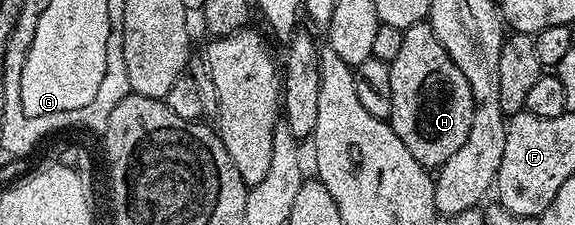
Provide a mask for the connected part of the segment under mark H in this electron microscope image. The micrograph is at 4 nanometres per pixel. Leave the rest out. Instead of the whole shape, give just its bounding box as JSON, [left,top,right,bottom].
[389,21,475,168]

